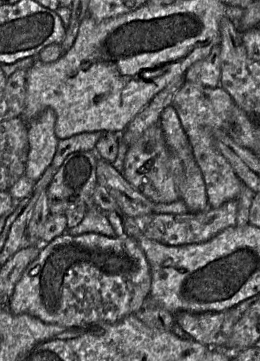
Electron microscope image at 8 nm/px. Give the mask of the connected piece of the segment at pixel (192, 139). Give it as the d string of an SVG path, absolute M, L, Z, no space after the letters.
M184 80L173 96L171 106L179 117L194 159L201 170L206 186L208 208L217 209L226 202L236 199L243 184L228 161L217 150L212 136L214 129L223 128L227 132L227 125L235 106L230 95L220 86L210 88Z

